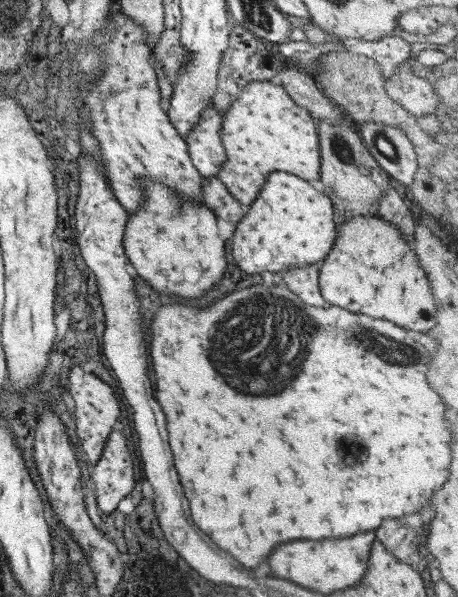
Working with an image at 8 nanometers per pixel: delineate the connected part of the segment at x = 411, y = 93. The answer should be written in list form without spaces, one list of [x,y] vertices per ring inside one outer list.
[[[409,61],[402,62],[398,69],[385,81],[389,98],[392,98],[397,104],[400,104],[407,112],[410,112],[415,118],[423,114],[436,114],[438,104],[441,103],[440,97],[435,93],[434,86],[423,75],[417,73]]]

